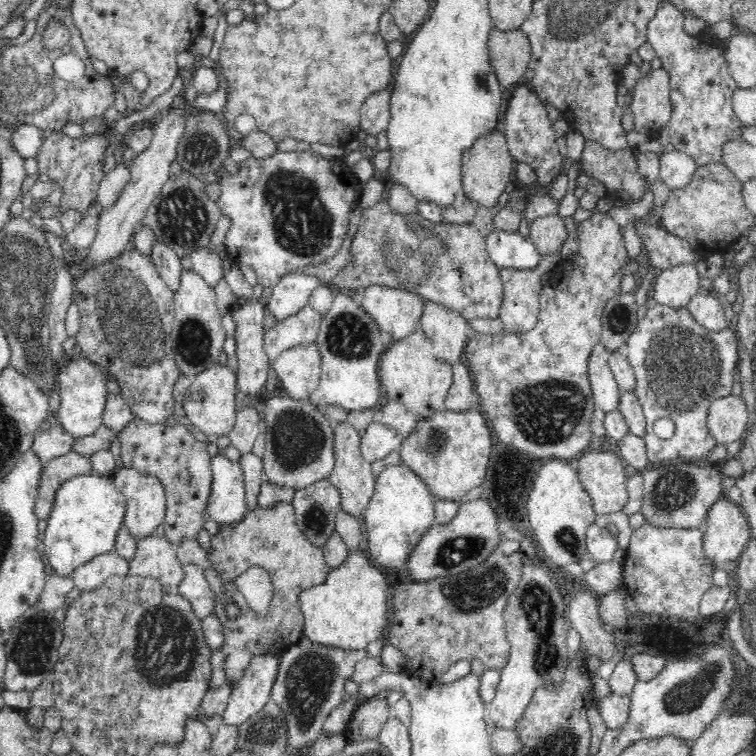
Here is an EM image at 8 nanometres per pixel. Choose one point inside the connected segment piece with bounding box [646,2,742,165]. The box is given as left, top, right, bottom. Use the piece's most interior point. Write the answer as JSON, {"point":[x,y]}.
{"point":[702,118]}

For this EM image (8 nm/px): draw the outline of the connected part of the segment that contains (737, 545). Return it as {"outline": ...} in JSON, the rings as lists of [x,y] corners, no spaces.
{"outline":[[[722,495],[706,511],[703,551],[714,566],[736,562],[750,538],[749,526],[740,505]]]}

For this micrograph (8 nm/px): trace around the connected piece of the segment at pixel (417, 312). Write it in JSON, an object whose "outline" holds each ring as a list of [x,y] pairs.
{"outline":[[[368,285],[357,296],[362,310],[388,341],[401,339],[419,327],[425,302],[417,294],[386,286]]]}

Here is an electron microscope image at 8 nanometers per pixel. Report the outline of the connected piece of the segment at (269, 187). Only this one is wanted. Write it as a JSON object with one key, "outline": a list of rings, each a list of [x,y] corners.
{"outline":[[[312,149],[305,152],[278,150],[266,158],[251,157],[238,164],[236,174],[220,173],[221,192],[217,205],[222,217],[230,219],[224,243],[231,261],[248,264],[256,273],[257,282],[272,288],[292,270],[332,258],[347,240],[348,217],[357,202],[355,197],[352,202],[346,194],[349,178],[350,172],[340,170],[334,159],[322,157]]]}

